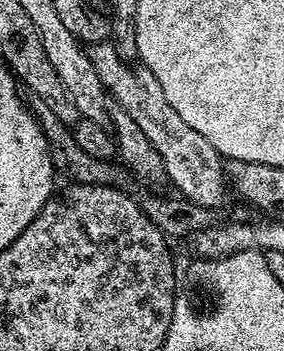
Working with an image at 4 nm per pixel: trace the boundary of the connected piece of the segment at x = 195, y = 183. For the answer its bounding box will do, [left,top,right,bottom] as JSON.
[88,42,226,209]

